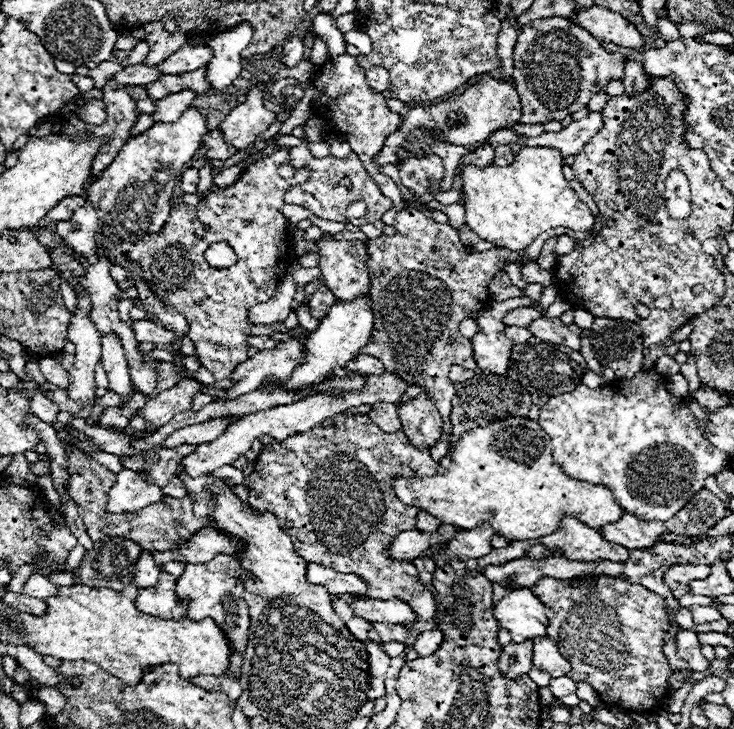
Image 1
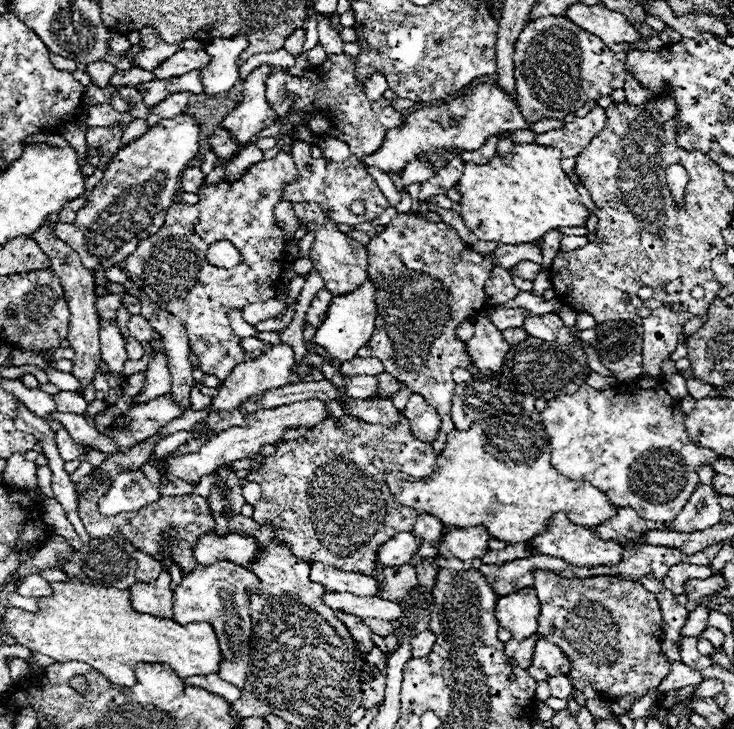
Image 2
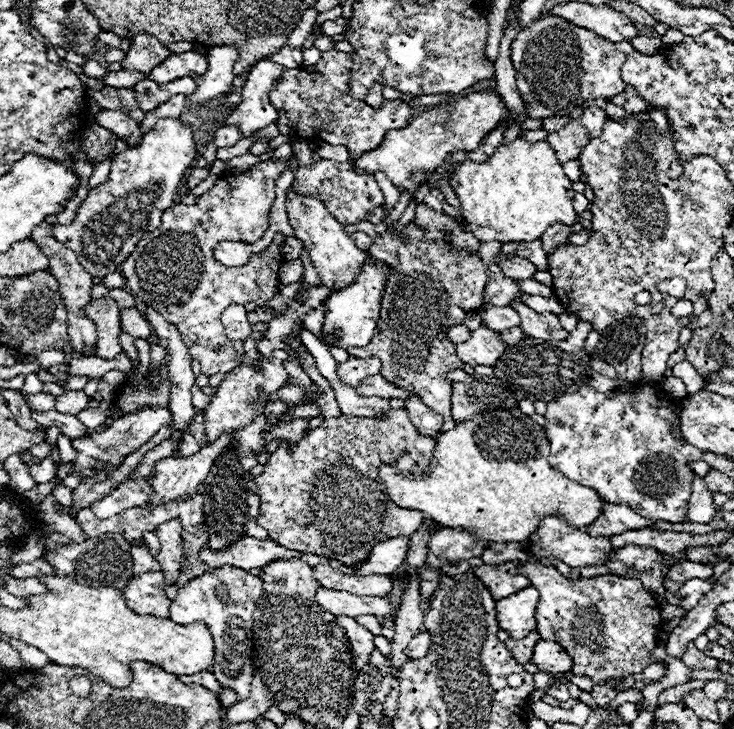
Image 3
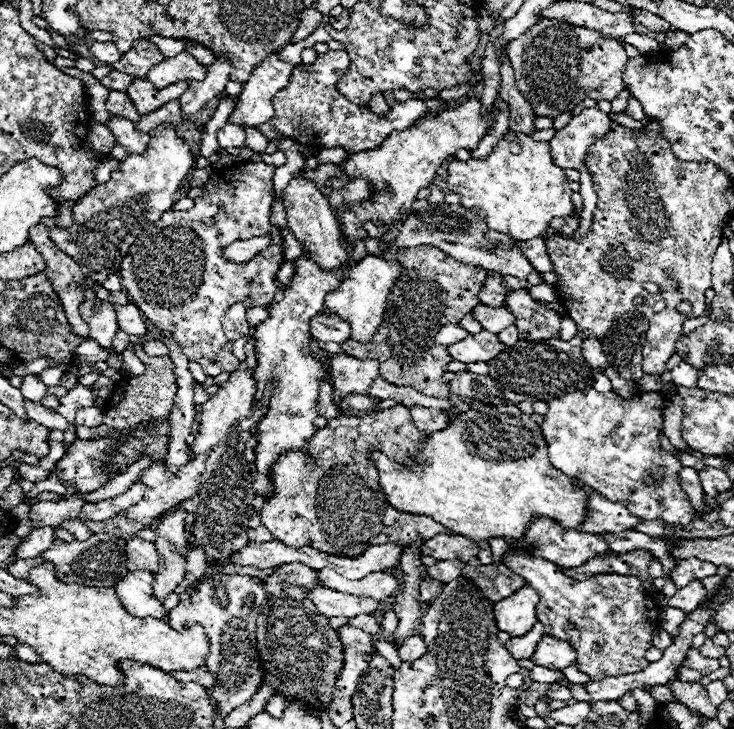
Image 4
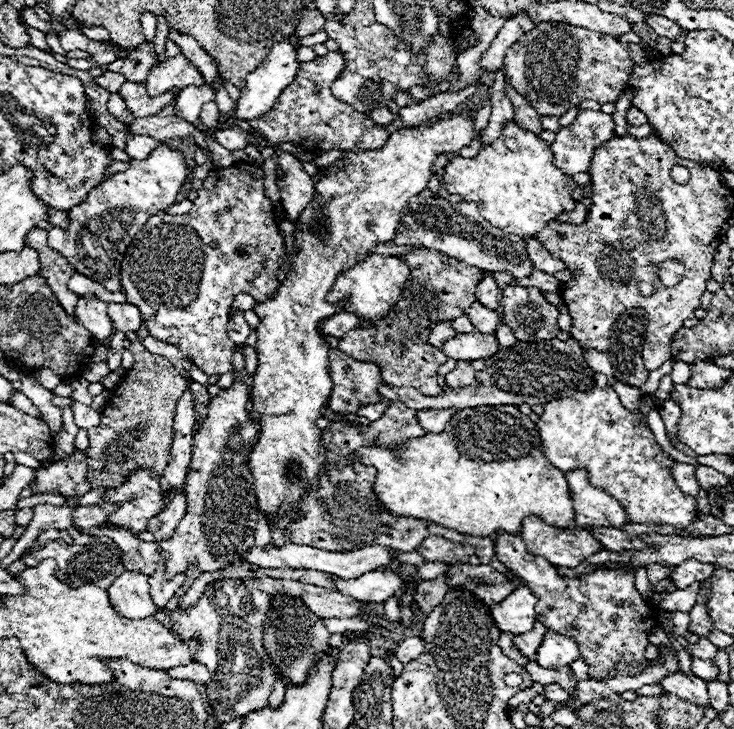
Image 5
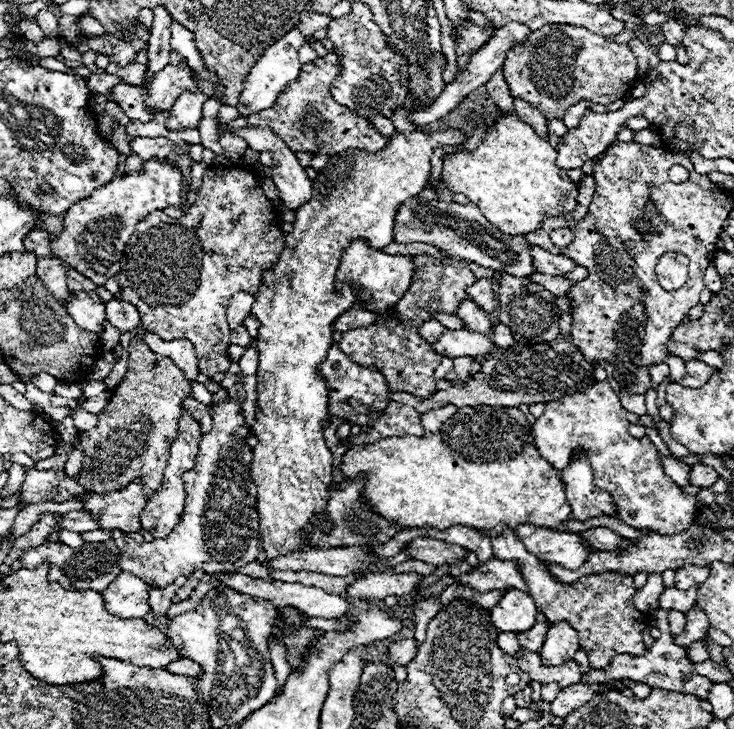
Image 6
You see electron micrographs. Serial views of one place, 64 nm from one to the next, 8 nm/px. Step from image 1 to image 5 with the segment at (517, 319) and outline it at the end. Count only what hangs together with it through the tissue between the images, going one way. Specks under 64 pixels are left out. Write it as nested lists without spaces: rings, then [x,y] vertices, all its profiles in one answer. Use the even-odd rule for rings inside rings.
[[[474,302],[470,308],[466,308],[464,316],[482,334],[494,334],[496,328],[502,324],[502,316],[498,312],[490,310],[490,308],[482,308],[482,304],[478,304],[478,302]]]

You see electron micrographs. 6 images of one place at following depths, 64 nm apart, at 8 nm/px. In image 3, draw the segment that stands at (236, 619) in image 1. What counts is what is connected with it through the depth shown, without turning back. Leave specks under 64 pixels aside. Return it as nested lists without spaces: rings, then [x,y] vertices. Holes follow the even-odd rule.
[[[234,566],[212,568],[206,574],[190,580],[184,588],[178,590],[176,600],[170,606],[170,620],[174,624],[192,624],[204,622],[214,638],[214,664],[212,674],[216,676],[222,688],[232,688],[236,692],[236,702],[250,696],[252,684],[252,628],[254,628],[254,610],[262,598],[262,580],[238,570]]]

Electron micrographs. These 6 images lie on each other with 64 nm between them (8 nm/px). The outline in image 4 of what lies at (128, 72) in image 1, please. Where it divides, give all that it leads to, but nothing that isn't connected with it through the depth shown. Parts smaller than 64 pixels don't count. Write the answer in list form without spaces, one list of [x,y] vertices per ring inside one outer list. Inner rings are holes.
[[[114,70],[100,80],[102,86],[106,86],[108,90],[116,90],[116,92],[124,92],[126,86],[130,86],[130,82],[132,82],[130,76],[126,76],[122,72],[114,72]]]

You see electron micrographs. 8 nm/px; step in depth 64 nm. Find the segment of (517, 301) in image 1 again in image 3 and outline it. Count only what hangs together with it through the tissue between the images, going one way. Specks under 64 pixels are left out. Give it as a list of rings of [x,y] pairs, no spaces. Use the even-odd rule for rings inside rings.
[[[524,294],[524,300],[530,304],[530,308],[538,313],[554,312],[554,314],[562,314],[564,312],[564,308],[554,298],[542,298],[542,296]],[[484,324],[476,332],[472,332],[472,336],[466,342],[456,344],[458,358],[470,366],[494,366],[504,350],[506,344],[500,340],[500,334],[492,332]]]

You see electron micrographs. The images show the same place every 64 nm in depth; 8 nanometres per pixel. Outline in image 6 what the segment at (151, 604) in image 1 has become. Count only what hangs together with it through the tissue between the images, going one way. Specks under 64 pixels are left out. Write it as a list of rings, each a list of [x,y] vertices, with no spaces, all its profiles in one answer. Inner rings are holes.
[[[120,572],[116,580],[102,590],[104,606],[110,614],[122,618],[142,618],[150,612],[148,584],[128,572]]]

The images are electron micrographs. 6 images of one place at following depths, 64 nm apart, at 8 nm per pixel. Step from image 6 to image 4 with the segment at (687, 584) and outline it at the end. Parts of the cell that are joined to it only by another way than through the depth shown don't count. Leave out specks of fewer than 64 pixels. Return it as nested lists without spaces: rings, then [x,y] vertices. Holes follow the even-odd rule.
[[[682,560],[672,572],[670,578],[678,588],[684,588],[686,584],[690,584],[692,580],[702,580],[706,576],[714,576],[716,574],[716,566],[714,564],[706,564],[702,560]]]

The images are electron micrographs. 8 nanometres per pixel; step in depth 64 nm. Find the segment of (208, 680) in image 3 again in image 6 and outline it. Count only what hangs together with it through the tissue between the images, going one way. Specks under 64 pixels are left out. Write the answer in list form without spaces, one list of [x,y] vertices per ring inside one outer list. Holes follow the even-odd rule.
[[[178,658],[176,662],[170,662],[168,664],[168,670],[174,672],[174,674],[180,674],[180,676],[196,676],[200,674],[200,664],[196,664],[194,660],[188,660],[188,658]]]

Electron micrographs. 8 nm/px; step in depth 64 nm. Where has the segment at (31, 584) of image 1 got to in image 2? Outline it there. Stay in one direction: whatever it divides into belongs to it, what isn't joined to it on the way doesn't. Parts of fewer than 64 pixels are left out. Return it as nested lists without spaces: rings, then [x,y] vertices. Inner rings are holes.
[[[26,576],[20,584],[18,584],[18,590],[16,590],[20,596],[34,596],[34,598],[40,598],[40,596],[50,596],[52,594],[52,588],[50,584],[42,578],[42,576]]]

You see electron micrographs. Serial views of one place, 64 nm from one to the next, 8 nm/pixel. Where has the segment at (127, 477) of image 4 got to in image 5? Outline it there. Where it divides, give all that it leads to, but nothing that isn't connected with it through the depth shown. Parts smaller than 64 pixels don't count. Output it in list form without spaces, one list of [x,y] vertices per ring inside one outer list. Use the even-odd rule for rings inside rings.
[[[92,490],[92,492],[88,492],[88,494],[82,496],[82,498],[68,498],[62,506],[88,506],[88,504],[96,504],[96,502],[102,500],[104,492],[106,492],[106,490]]]

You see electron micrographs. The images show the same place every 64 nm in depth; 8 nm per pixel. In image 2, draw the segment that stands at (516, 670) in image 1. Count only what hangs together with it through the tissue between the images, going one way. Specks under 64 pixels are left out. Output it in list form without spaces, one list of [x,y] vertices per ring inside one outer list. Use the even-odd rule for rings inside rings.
[[[530,636],[530,638],[520,640],[520,642],[514,638],[508,640],[506,642],[506,656],[514,658],[520,668],[528,668],[532,664],[532,652],[534,652],[536,640],[538,640],[538,636]]]

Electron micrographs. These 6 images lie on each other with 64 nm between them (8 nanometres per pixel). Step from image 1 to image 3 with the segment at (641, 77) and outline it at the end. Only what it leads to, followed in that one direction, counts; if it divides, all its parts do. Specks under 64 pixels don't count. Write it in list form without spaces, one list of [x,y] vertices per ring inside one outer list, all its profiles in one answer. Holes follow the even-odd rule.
[[[626,86],[626,94],[628,94],[628,100],[626,100],[626,104],[624,104],[624,110],[626,110],[628,114],[640,114],[640,112],[646,110],[644,100],[636,94],[636,90],[634,90],[632,86]]]

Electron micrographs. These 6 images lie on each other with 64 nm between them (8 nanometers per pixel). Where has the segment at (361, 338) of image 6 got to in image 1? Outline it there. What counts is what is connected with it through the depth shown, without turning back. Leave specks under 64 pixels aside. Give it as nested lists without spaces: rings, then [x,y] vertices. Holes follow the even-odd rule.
[[[404,208],[396,214],[394,220],[394,234],[386,236],[382,234],[376,240],[368,240],[368,276],[370,276],[370,298],[372,298],[372,310],[374,310],[374,330],[364,348],[360,348],[360,354],[378,356],[388,372],[396,374],[398,378],[406,380],[410,386],[418,386],[426,392],[426,396],[434,402],[436,408],[440,408],[442,416],[442,436],[432,446],[434,460],[442,458],[448,450],[450,442],[450,410],[452,410],[452,396],[454,396],[454,382],[448,380],[448,372],[454,364],[460,364],[468,370],[476,370],[476,360],[472,352],[470,340],[460,336],[458,324],[464,318],[476,318],[480,310],[484,310],[490,302],[488,296],[488,282],[490,278],[502,270],[504,262],[510,260],[518,264],[524,256],[524,250],[512,252],[506,248],[492,248],[486,252],[468,252],[468,248],[460,242],[458,232],[450,224],[438,224],[430,218],[426,218],[416,208]]]

